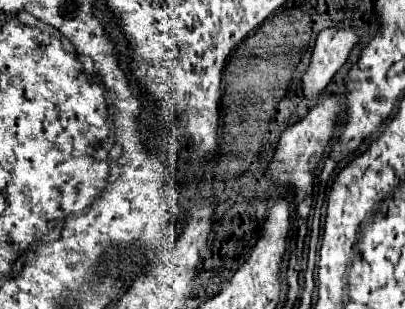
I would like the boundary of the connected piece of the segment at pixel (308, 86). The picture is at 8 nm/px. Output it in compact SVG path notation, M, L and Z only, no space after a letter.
M327 28L317 36L309 70L303 76L303 94L317 98L325 92L335 72L347 62L353 48L359 44L355 28Z

